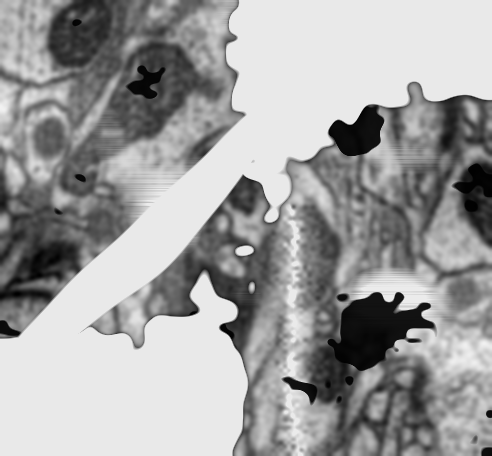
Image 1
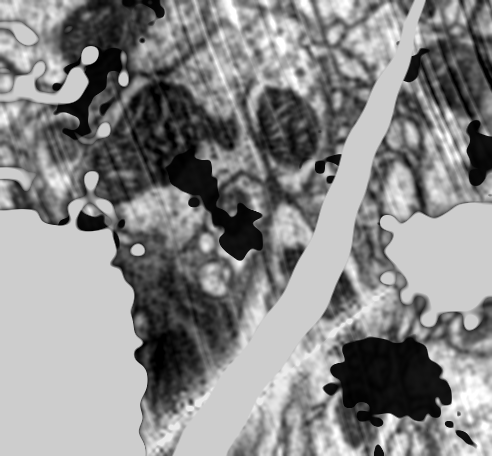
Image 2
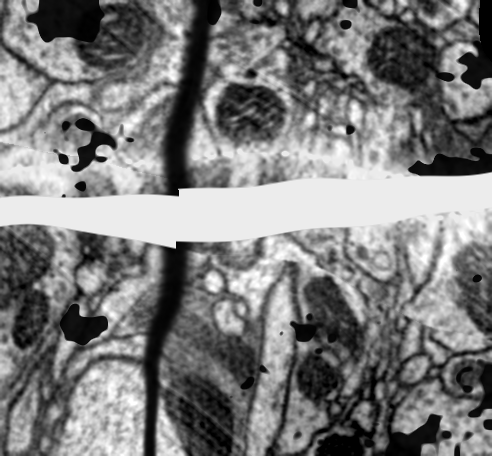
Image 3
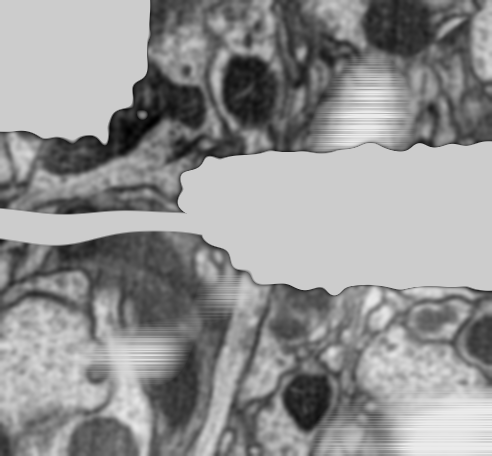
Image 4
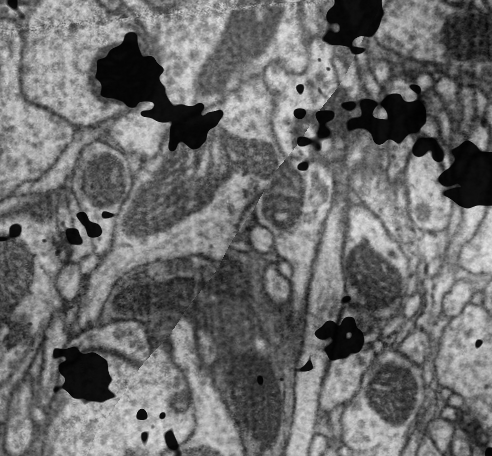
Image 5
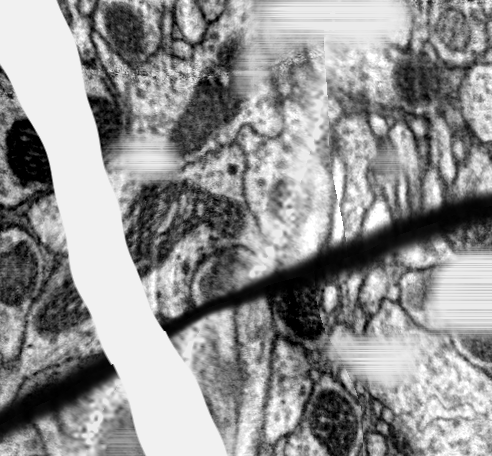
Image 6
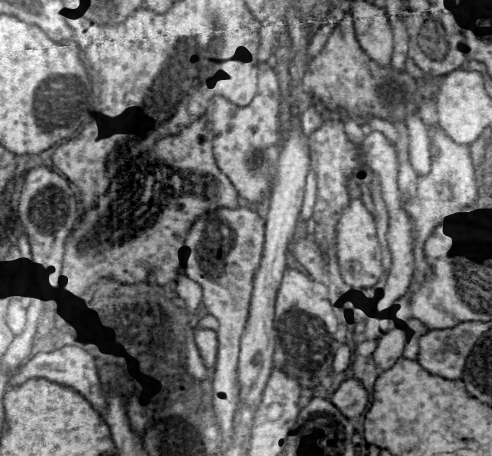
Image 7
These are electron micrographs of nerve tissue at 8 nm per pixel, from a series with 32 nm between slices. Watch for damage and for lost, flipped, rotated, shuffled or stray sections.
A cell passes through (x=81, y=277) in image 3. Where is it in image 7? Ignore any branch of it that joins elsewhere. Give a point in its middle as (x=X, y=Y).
(x=16, y=316)

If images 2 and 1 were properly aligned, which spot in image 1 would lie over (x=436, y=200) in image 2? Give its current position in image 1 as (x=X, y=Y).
(x=411, y=134)

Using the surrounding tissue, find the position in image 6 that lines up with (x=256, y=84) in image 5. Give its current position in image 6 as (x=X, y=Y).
(x=231, y=144)

